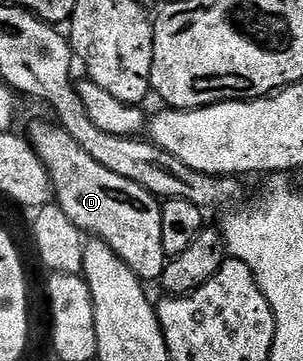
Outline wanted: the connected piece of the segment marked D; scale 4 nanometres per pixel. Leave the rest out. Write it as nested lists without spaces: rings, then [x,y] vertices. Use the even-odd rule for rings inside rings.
[[[54,126],[55,128],[35,128],[29,133],[29,139],[35,152],[41,158],[41,162],[47,167],[47,172],[51,175],[51,187],[53,189],[54,203],[61,206],[61,210],[65,210],[65,214],[69,214],[69,218],[73,218],[73,222],[85,234],[90,234],[92,237],[103,240],[110,246],[116,254],[125,262],[125,266],[129,266],[129,270],[133,270],[139,275],[139,279],[144,282],[162,281],[163,271],[169,263],[169,258],[165,254],[165,246],[161,246],[161,204],[160,201],[153,195],[149,194],[149,190],[145,190],[141,186],[137,186],[137,182],[129,182],[129,178],[121,178],[121,174],[113,174],[113,170],[105,170],[105,166],[101,166],[101,162],[93,162],[93,158],[89,154],[85,154],[85,150],[81,150],[81,146],[77,146],[77,141],[71,137],[62,126]]]

